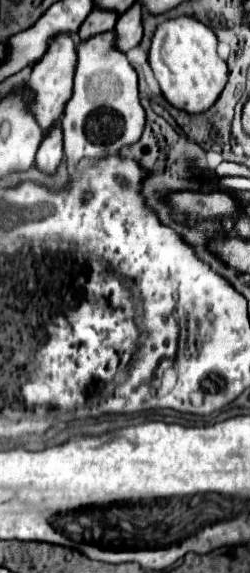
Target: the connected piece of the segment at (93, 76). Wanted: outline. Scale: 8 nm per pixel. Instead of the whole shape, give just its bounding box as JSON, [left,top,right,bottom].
[61,31,145,169]

